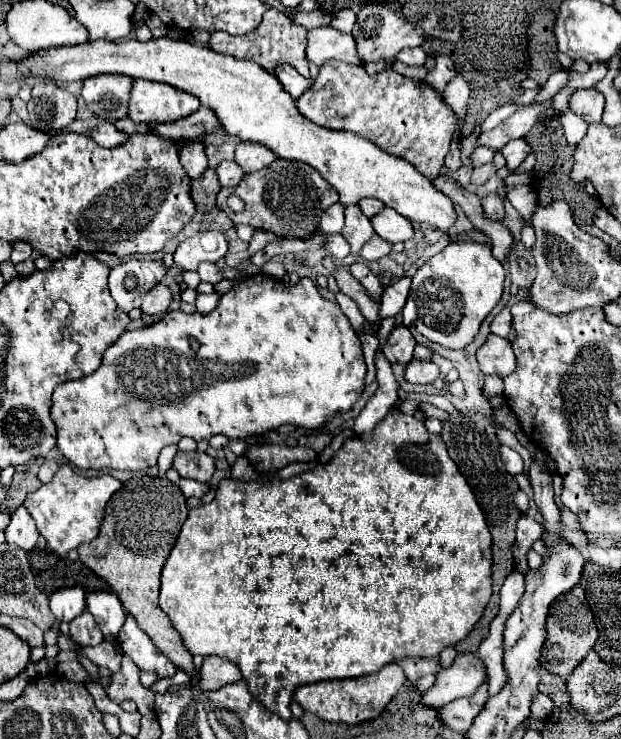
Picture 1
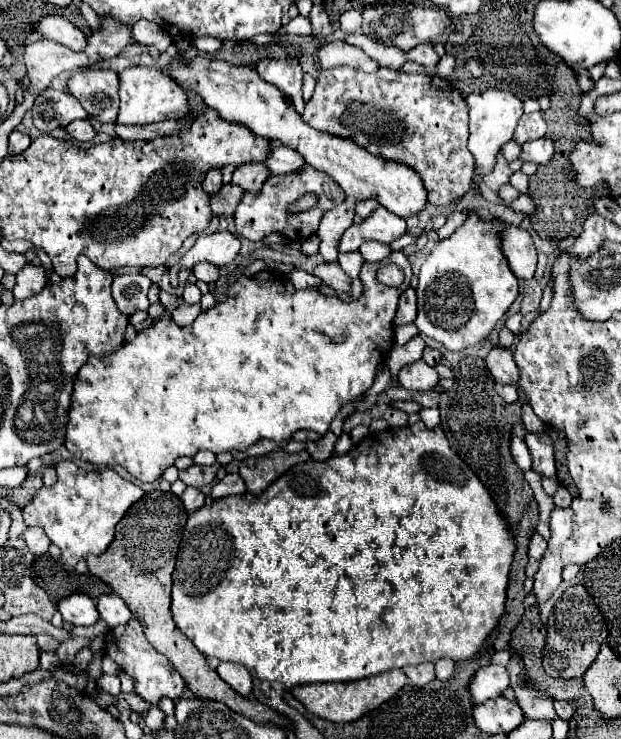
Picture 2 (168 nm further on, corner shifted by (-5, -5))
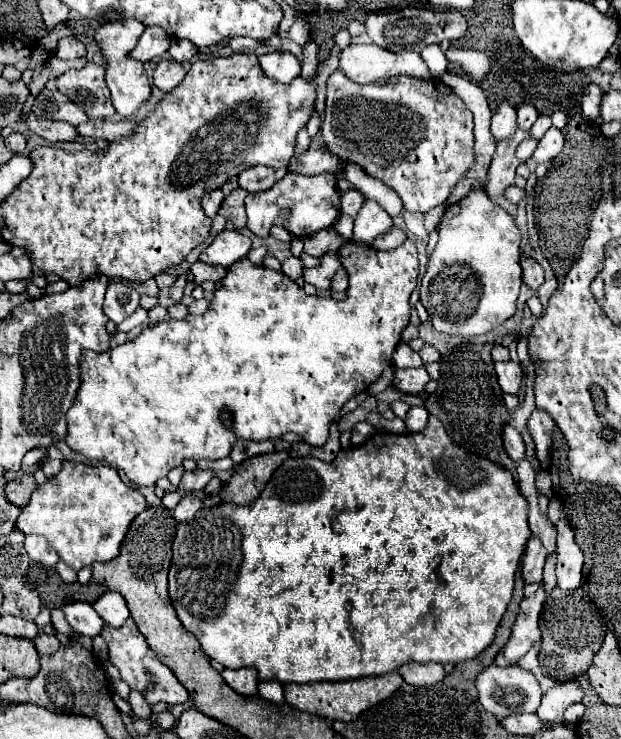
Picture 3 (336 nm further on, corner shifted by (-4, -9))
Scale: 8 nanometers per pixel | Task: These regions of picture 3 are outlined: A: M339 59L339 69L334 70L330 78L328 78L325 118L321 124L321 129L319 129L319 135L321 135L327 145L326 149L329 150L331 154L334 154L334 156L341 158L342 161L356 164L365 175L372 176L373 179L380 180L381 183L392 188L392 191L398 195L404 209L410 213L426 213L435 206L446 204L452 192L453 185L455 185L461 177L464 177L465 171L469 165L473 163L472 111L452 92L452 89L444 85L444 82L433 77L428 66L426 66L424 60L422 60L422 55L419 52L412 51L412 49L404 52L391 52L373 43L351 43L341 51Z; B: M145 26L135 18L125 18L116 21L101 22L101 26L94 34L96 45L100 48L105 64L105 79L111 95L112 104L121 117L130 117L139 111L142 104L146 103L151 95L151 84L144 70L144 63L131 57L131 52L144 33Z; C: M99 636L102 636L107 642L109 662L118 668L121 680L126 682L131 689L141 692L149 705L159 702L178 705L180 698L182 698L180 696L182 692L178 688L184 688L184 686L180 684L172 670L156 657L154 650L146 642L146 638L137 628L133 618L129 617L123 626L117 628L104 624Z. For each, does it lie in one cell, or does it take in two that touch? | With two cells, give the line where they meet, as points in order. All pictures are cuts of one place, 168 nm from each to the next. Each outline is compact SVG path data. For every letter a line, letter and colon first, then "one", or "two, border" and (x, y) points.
A: two, border (338, 69), (361, 84), (402, 74), (419, 79), (433, 78)
B: one
C: one

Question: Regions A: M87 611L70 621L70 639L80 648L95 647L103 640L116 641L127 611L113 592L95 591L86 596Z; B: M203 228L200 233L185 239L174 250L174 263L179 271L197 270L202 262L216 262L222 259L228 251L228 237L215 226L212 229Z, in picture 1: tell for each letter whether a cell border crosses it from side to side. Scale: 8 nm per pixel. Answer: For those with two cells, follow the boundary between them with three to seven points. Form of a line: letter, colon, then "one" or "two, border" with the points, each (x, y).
A: two, border (87, 609), (95, 620), (103, 639)
B: one

